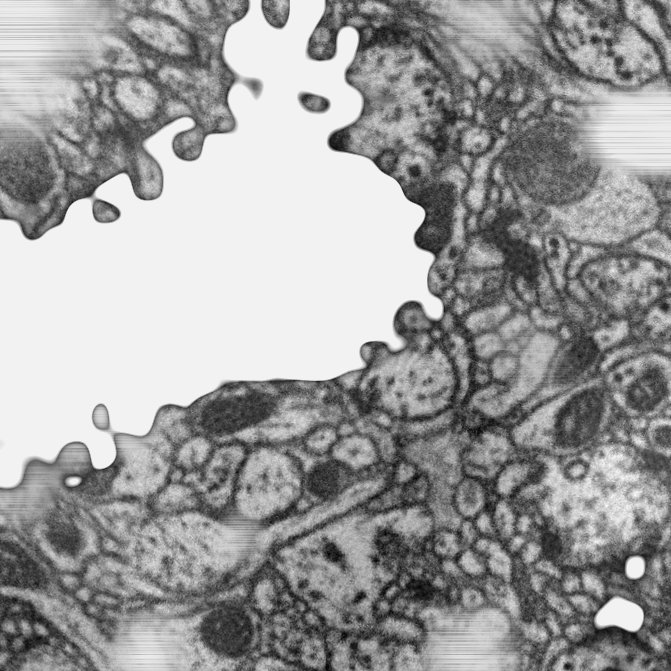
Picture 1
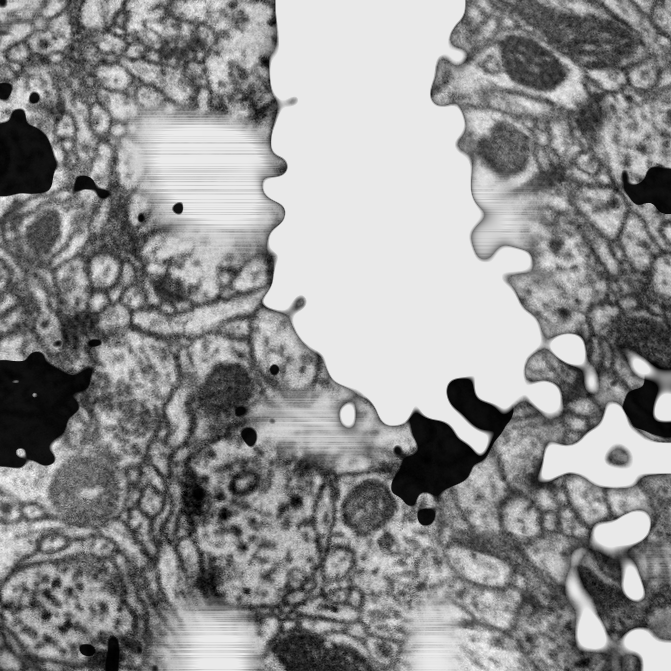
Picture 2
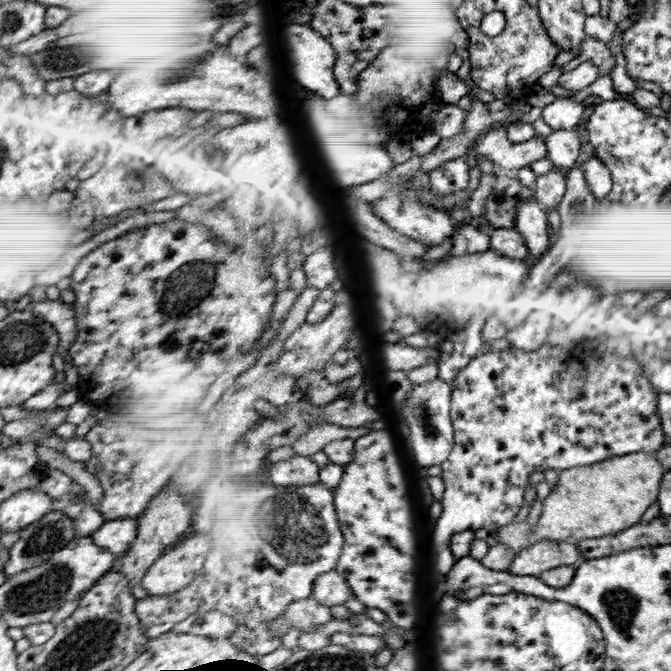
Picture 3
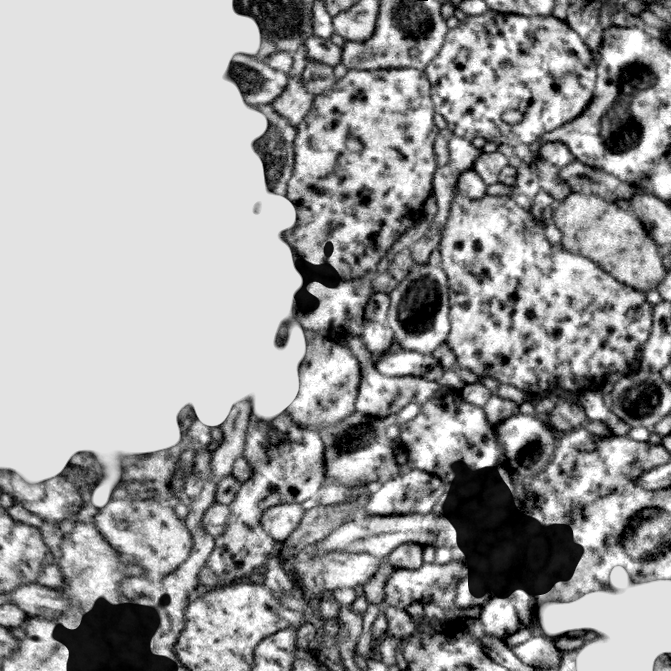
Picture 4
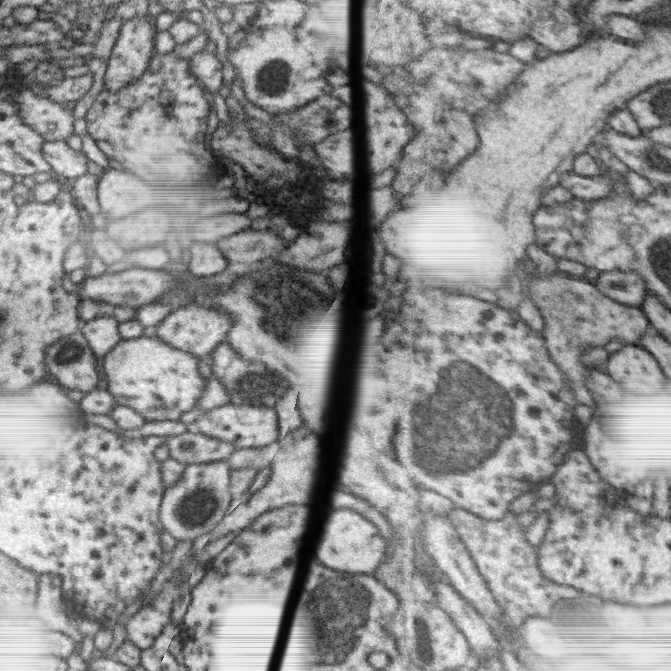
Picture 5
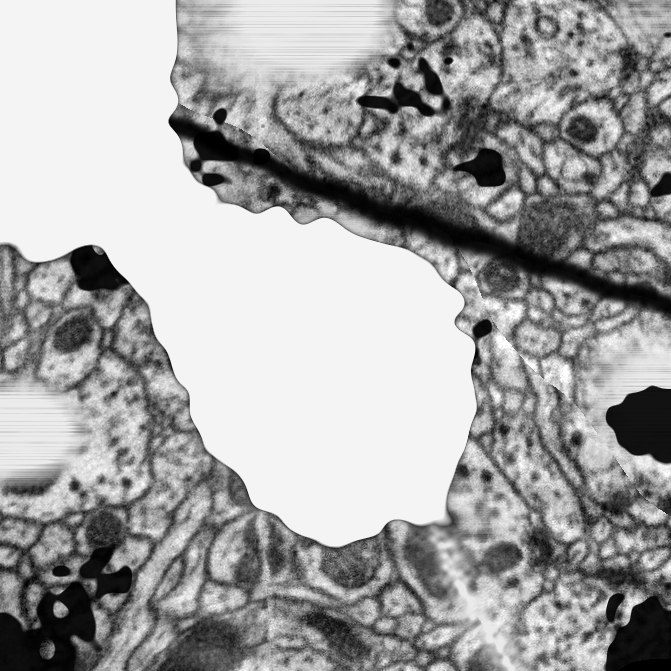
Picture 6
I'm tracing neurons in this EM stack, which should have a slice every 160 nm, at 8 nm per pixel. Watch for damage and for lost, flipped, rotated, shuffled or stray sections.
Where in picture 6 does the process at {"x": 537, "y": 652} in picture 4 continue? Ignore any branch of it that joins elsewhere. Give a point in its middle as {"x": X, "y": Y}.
{"x": 668, "y": 82}

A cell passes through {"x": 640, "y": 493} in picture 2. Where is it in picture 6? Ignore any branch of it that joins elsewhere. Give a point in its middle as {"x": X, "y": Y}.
{"x": 55, "y": 543}

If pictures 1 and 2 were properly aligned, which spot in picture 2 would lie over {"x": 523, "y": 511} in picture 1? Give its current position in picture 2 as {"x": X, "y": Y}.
{"x": 77, "y": 141}

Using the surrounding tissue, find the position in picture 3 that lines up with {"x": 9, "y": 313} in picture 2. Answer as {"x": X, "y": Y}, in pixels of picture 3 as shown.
{"x": 622, "y": 354}

